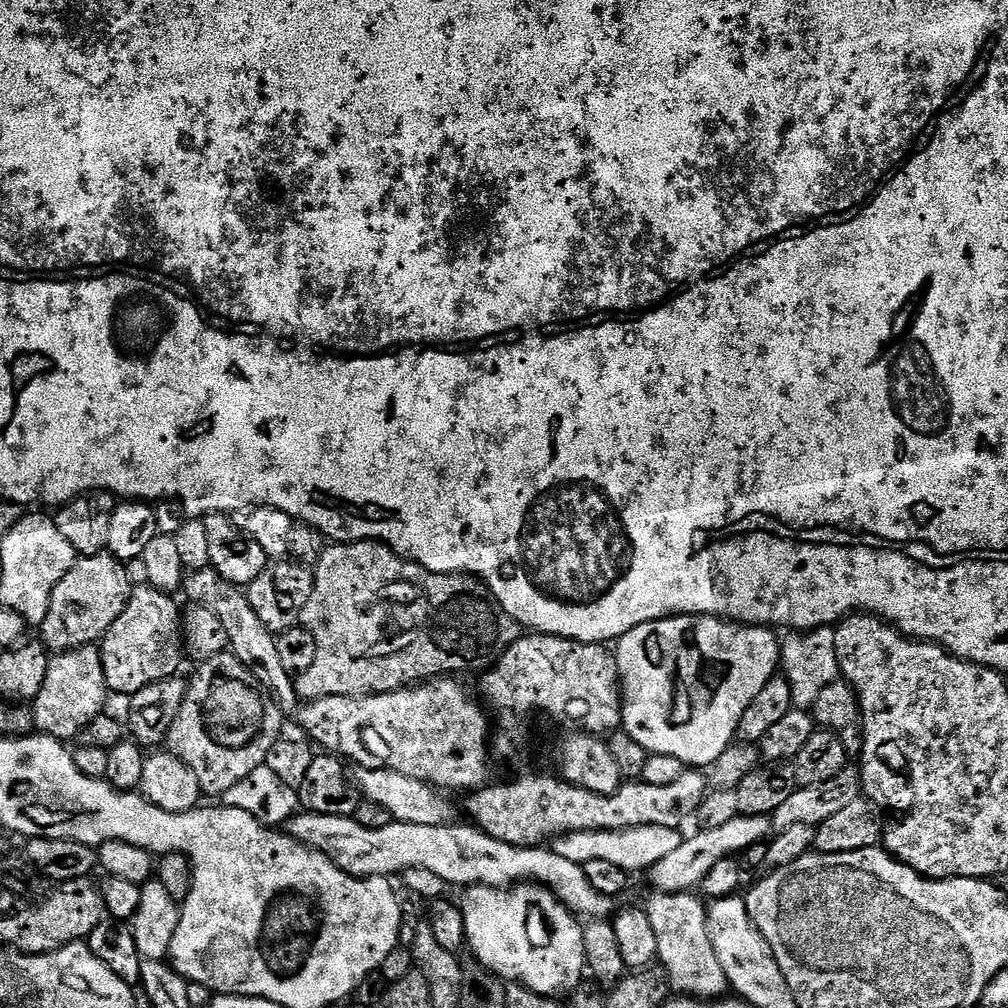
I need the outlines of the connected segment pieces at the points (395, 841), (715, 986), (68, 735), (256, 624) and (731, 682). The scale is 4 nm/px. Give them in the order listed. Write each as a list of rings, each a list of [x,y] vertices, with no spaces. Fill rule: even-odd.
[[[301,811],[292,817],[286,825],[289,836],[293,836],[298,842],[302,842],[308,848],[318,850],[326,854],[344,872],[352,876],[382,876],[385,878],[403,874],[408,868],[421,868],[431,870],[438,874],[438,878],[444,880],[445,885],[464,884],[463,886],[475,886],[485,884],[491,888],[510,888],[525,882],[531,882],[537,886],[543,886],[551,890],[568,909],[580,918],[608,918],[613,915],[613,897],[602,896],[586,878],[581,865],[562,858],[559,854],[546,846],[529,846],[515,848],[512,844],[502,842],[498,838],[490,838],[485,832],[471,823],[453,822],[442,826],[414,826],[393,822],[382,826],[382,830],[366,830],[355,818],[350,816],[327,816],[326,814],[314,814],[313,812]]]
[[[670,892],[653,897],[646,904],[646,911],[658,937],[658,964],[666,970],[673,993],[709,1002],[721,999],[730,987],[710,942],[705,901],[692,892]]]
[[[99,647],[75,648],[49,659],[46,682],[42,682],[42,690],[31,705],[32,716],[43,735],[71,742],[79,737],[82,730],[86,730],[86,726],[90,726],[90,722],[94,722],[94,718],[102,715],[108,699],[110,693],[102,670]]]
[[[209,566],[197,572],[188,572],[184,577],[182,592],[183,595],[189,596],[192,604],[197,604],[218,614],[228,635],[232,655],[237,656],[247,668],[252,669],[255,679],[261,685],[268,684],[269,690],[276,695],[276,700],[282,707],[292,708],[298,704],[293,677],[289,676],[286,670],[282,670],[282,666],[278,662],[276,636],[265,626],[262,618],[258,618],[258,614],[254,614],[243,587],[226,582],[226,578],[222,578],[222,574],[218,574]]]
[[[668,616],[665,620],[646,622],[626,635],[620,637],[614,648],[616,668],[620,672],[620,691],[622,693],[622,728],[638,746],[642,746],[653,756],[678,758],[686,766],[710,766],[737,739],[740,731],[740,719],[746,714],[746,706],[754,702],[758,690],[766,686],[777,675],[780,662],[781,641],[776,640],[777,633],[768,626],[753,626],[729,622],[718,616]]]

